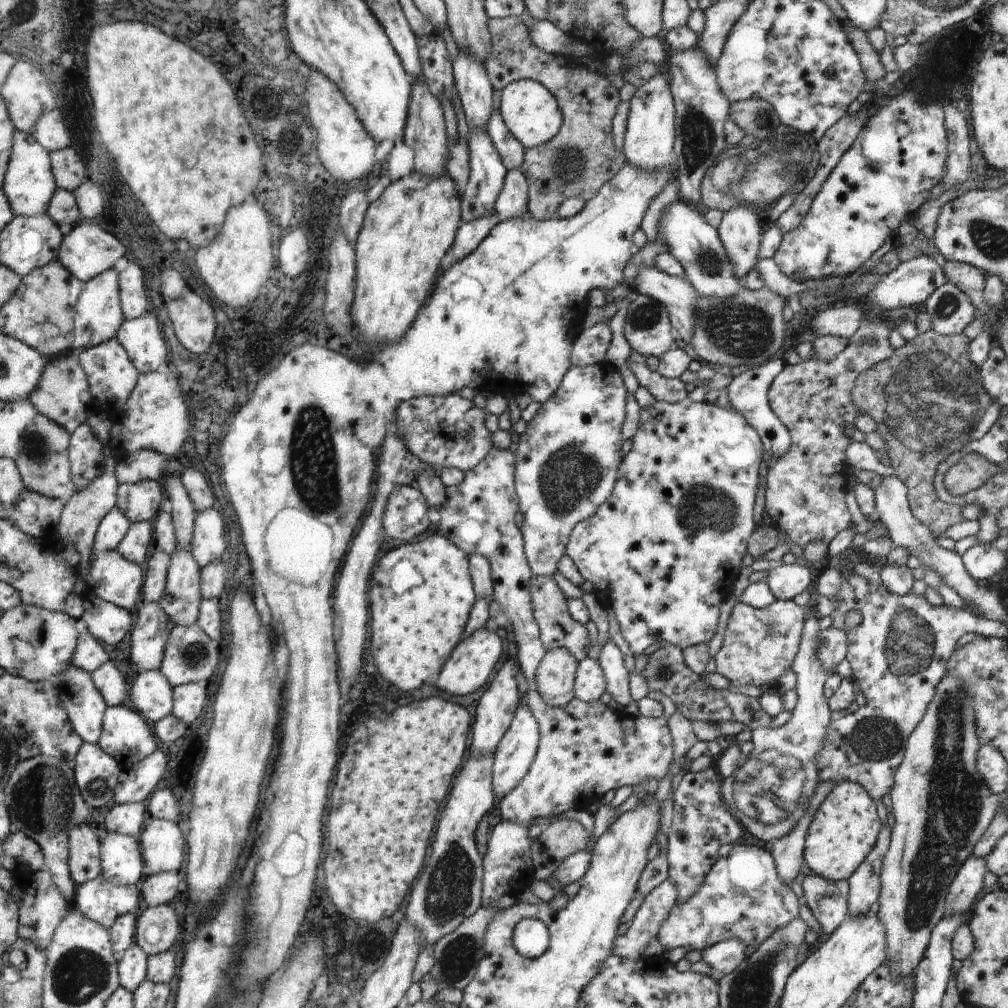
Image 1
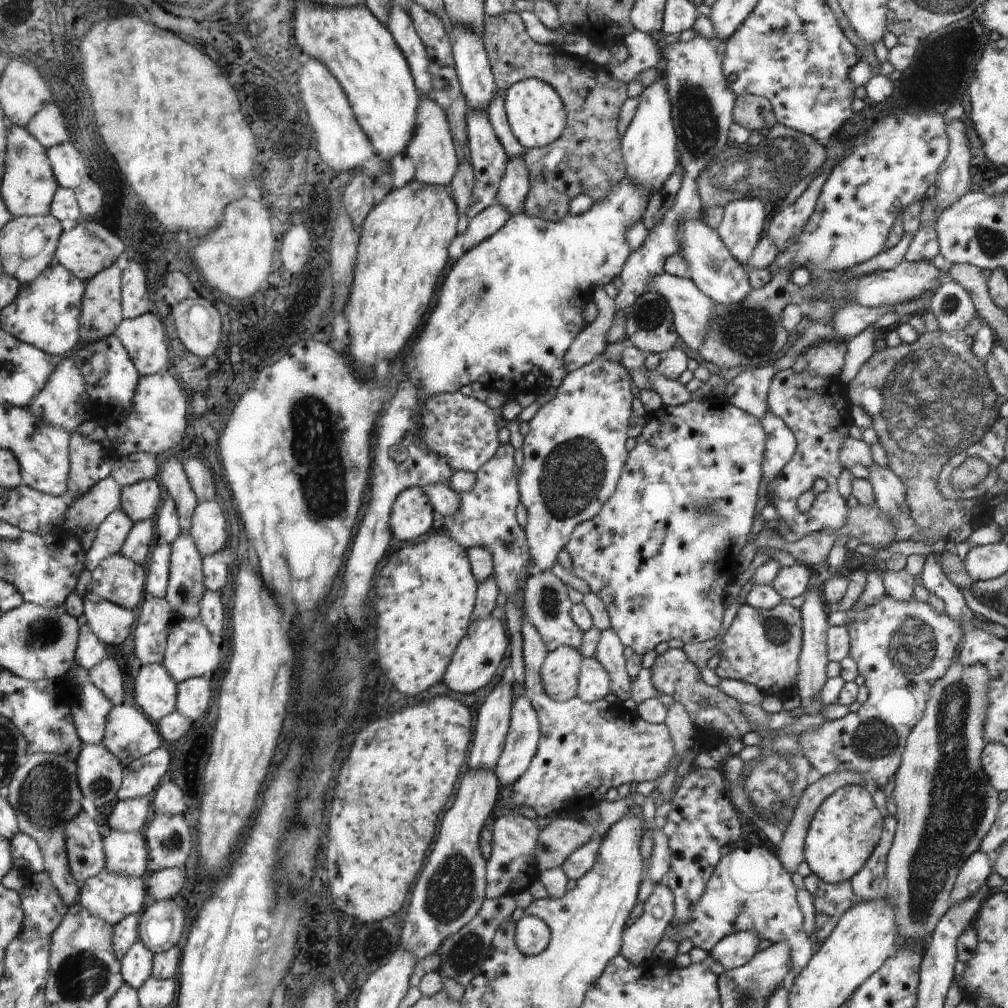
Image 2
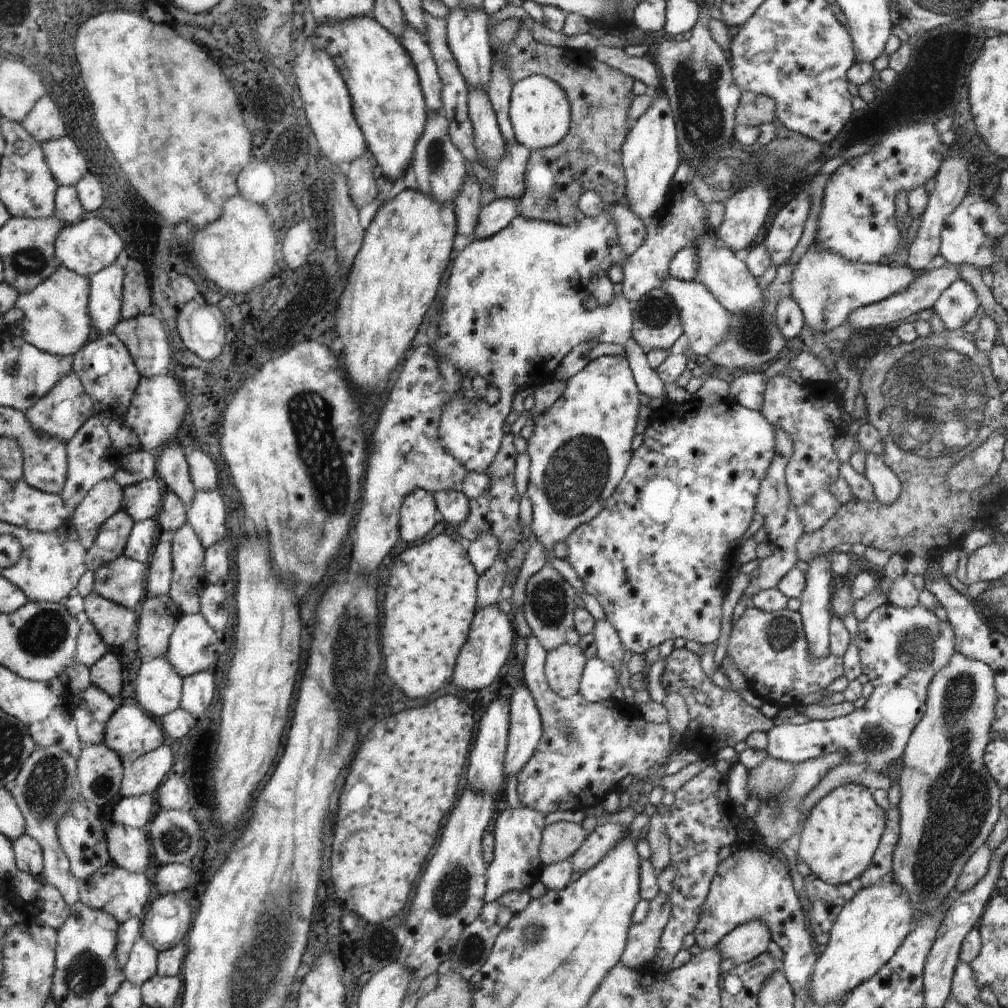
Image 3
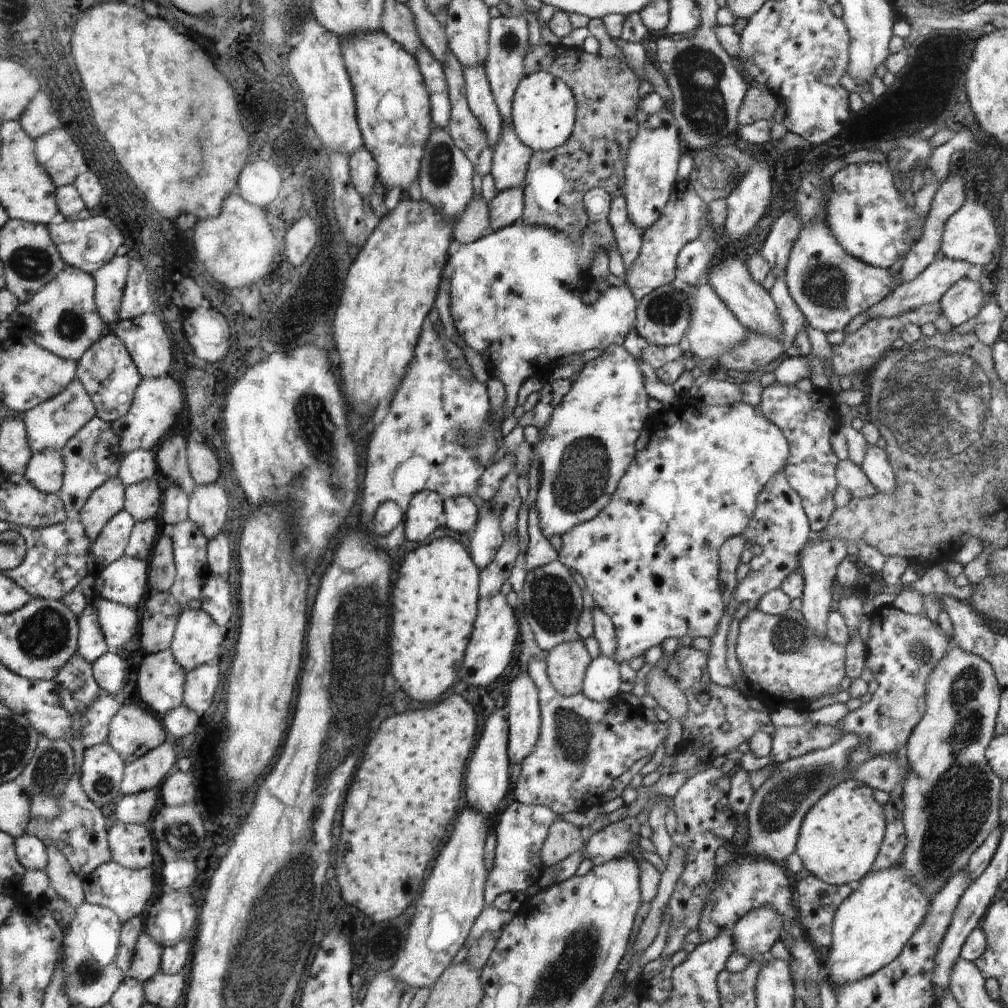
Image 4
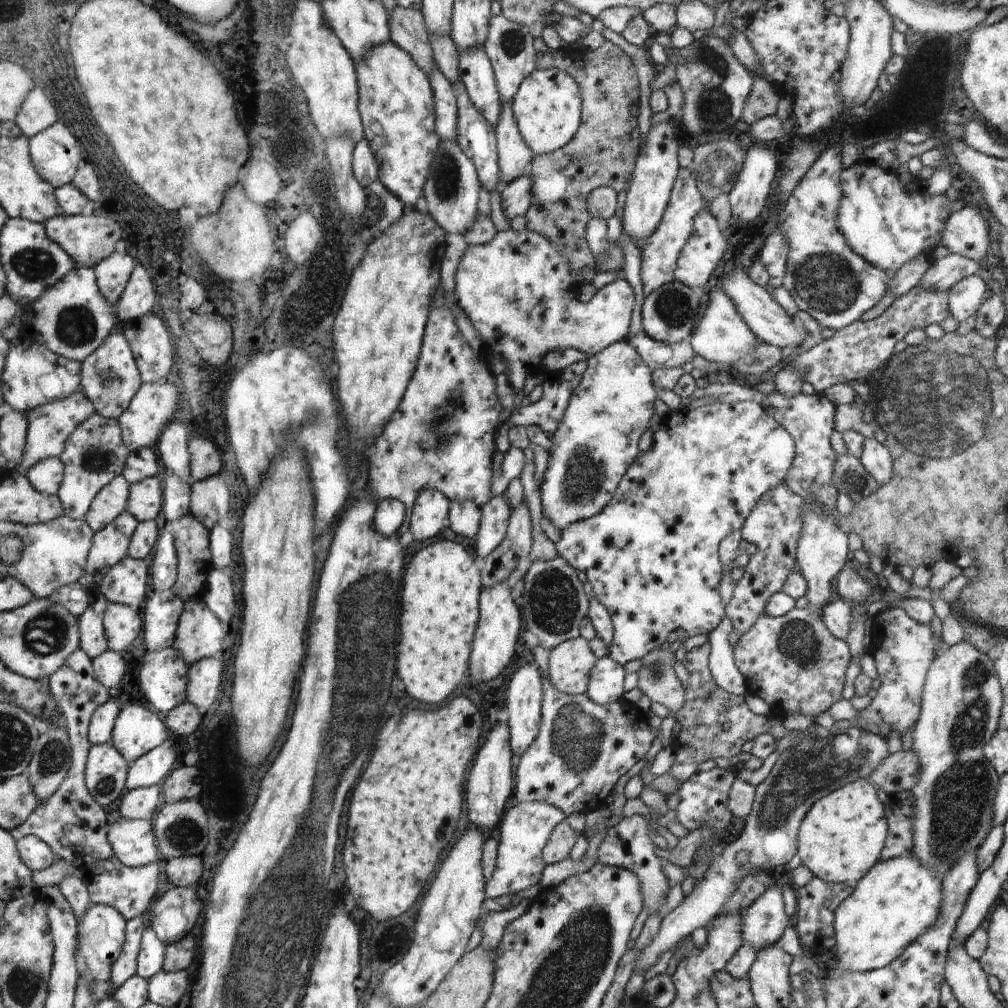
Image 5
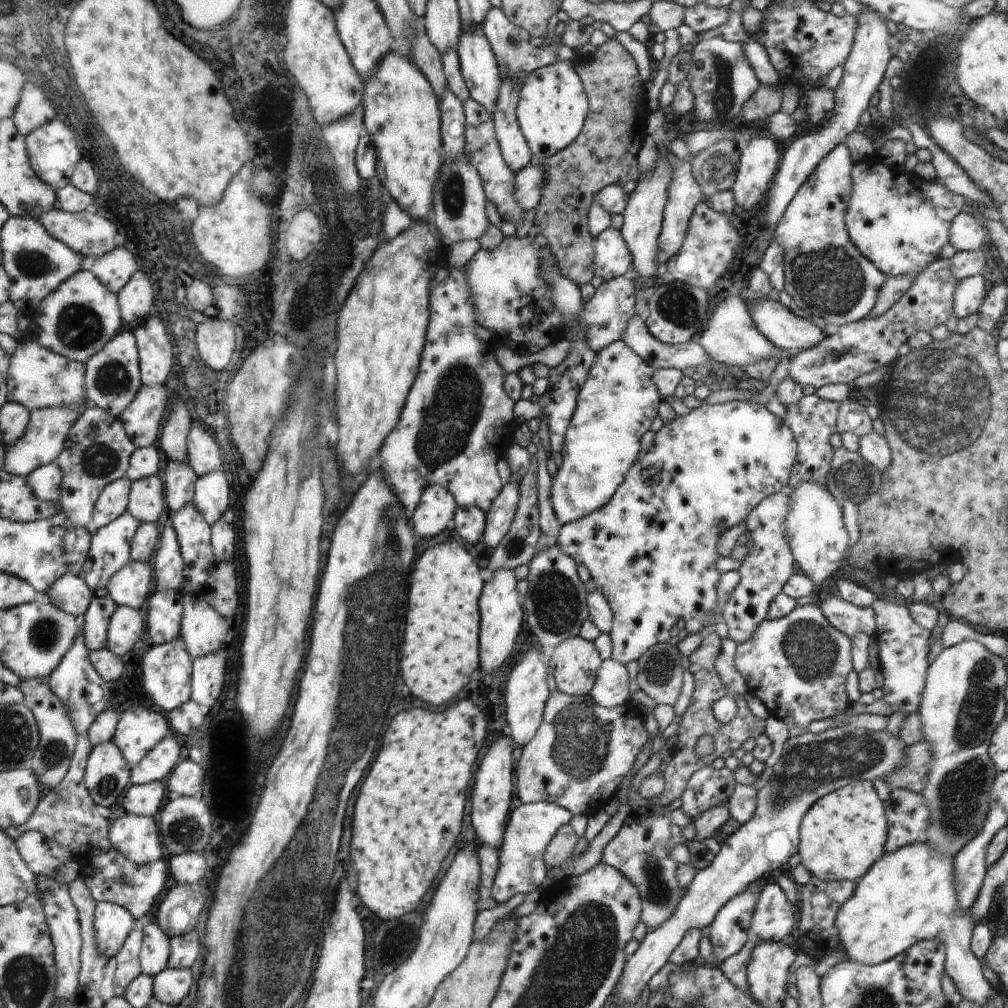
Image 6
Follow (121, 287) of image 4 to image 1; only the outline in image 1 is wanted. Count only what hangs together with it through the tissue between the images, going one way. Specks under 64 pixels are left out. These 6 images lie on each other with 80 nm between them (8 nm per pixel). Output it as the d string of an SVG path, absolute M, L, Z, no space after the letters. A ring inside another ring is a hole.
M111 269L95 276L83 285L84 296L80 297L80 316L76 316L76 353L114 339L126 318L123 315L119 296L119 274Z

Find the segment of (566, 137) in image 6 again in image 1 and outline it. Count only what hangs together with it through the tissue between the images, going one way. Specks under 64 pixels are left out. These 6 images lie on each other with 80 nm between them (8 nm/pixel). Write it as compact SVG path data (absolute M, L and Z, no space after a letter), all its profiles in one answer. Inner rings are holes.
M530 78L520 79L505 86L497 93L497 110L508 130L524 146L536 148L550 142L559 132L562 124L562 113L556 99L546 86Z

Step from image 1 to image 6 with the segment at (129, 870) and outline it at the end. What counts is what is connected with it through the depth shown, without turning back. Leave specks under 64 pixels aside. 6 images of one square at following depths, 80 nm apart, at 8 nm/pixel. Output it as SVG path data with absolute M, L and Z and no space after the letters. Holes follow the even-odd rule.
M128 813L109 828L111 846L139 865L155 863L162 858L160 835L156 818Z

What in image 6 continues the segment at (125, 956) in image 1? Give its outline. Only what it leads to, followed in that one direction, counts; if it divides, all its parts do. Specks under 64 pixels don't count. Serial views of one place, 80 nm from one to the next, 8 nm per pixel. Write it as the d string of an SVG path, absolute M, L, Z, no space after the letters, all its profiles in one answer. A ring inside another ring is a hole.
M148 920L143 928L143 939L139 952L141 973L153 977L163 971L170 962L170 938L153 920Z

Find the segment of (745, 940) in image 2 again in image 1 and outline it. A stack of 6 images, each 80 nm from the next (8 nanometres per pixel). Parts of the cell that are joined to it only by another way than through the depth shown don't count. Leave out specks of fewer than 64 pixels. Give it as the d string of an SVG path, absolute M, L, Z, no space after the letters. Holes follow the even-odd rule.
M730 939L701 951L702 959L712 968L711 977L718 974L727 975L732 972L745 958L745 945L741 940Z

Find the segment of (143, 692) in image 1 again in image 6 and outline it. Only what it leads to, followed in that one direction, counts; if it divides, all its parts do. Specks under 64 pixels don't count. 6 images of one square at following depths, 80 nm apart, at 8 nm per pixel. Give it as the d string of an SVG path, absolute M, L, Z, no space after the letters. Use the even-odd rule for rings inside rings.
M178 638L171 643L152 645L144 654L142 681L143 686L162 711L168 714L175 708L182 707L191 698L191 672L194 662L188 656L183 640Z

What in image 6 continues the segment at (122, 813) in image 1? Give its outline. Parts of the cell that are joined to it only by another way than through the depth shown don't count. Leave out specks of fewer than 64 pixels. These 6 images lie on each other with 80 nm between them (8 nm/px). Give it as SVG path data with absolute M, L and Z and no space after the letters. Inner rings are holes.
M163 781L132 785L125 796L123 808L129 815L156 818L167 798Z

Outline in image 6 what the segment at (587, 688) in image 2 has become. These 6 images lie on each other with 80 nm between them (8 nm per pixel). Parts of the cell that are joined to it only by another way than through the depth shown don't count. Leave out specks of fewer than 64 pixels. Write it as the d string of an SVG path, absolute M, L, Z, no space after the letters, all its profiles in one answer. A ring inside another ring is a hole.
M612 658L600 665L598 678L588 696L593 702L608 709L624 705L631 698L627 668Z

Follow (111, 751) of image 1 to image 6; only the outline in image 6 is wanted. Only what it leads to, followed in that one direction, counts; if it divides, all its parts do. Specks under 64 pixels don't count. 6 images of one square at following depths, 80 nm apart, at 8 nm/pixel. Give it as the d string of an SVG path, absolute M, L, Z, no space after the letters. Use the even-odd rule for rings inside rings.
M128 709L120 714L114 744L130 766L138 766L140 760L170 732L168 723L154 710Z

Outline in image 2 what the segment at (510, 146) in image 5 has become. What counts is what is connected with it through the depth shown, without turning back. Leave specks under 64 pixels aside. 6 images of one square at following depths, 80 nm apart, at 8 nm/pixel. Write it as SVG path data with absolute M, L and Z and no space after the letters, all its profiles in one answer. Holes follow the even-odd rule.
M516 157L509 160L505 175L498 192L498 203L508 215L517 215L522 212L529 194L529 172L524 166L524 159Z

